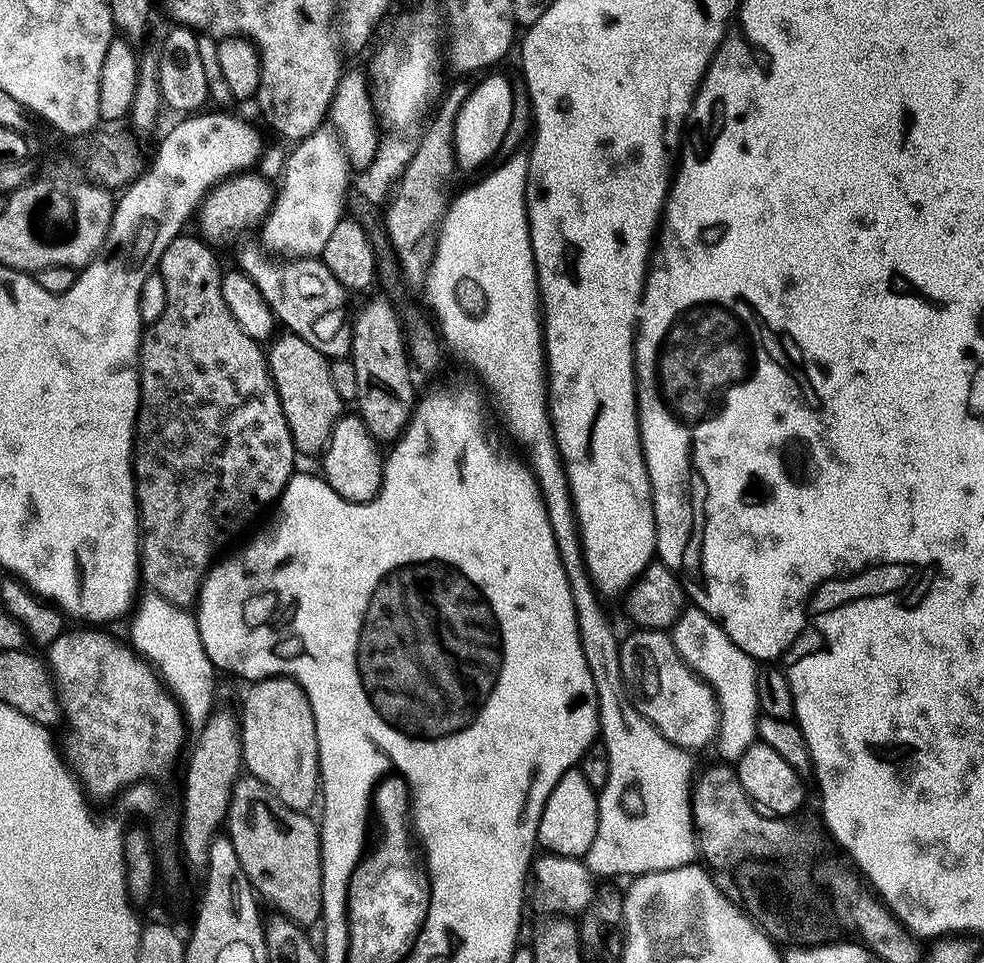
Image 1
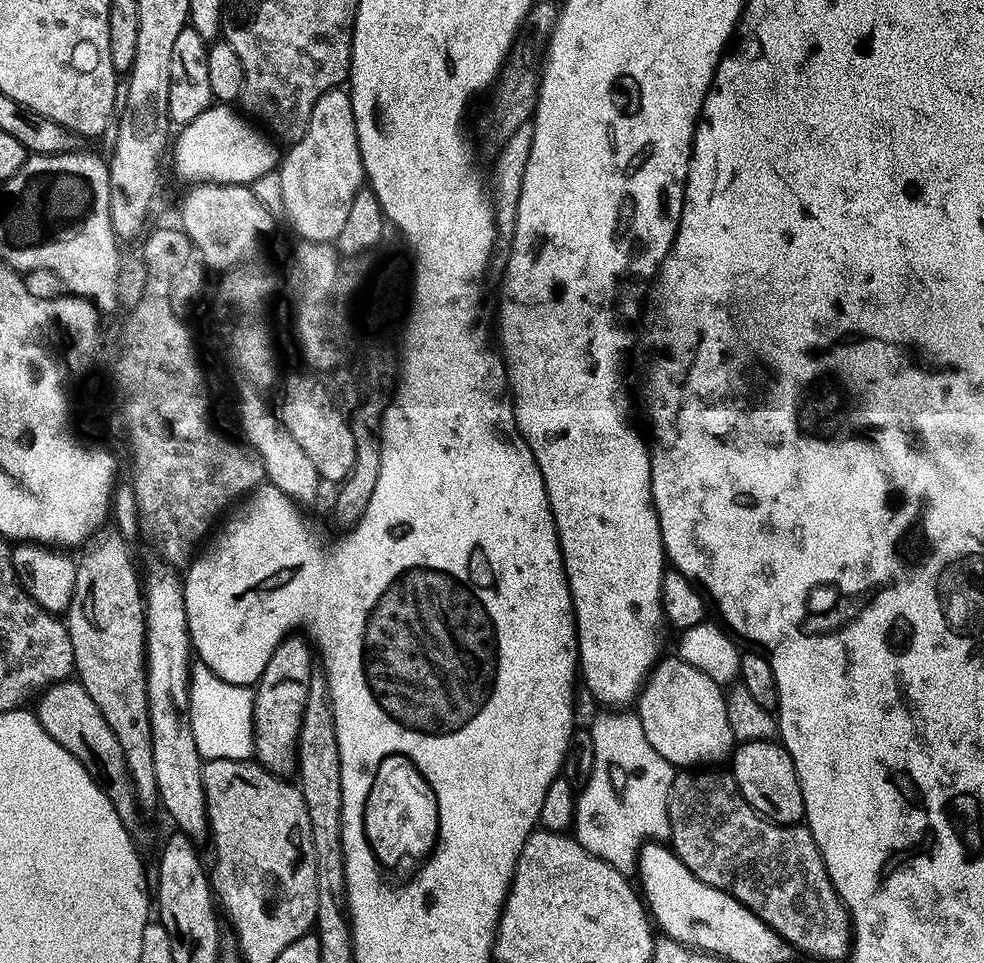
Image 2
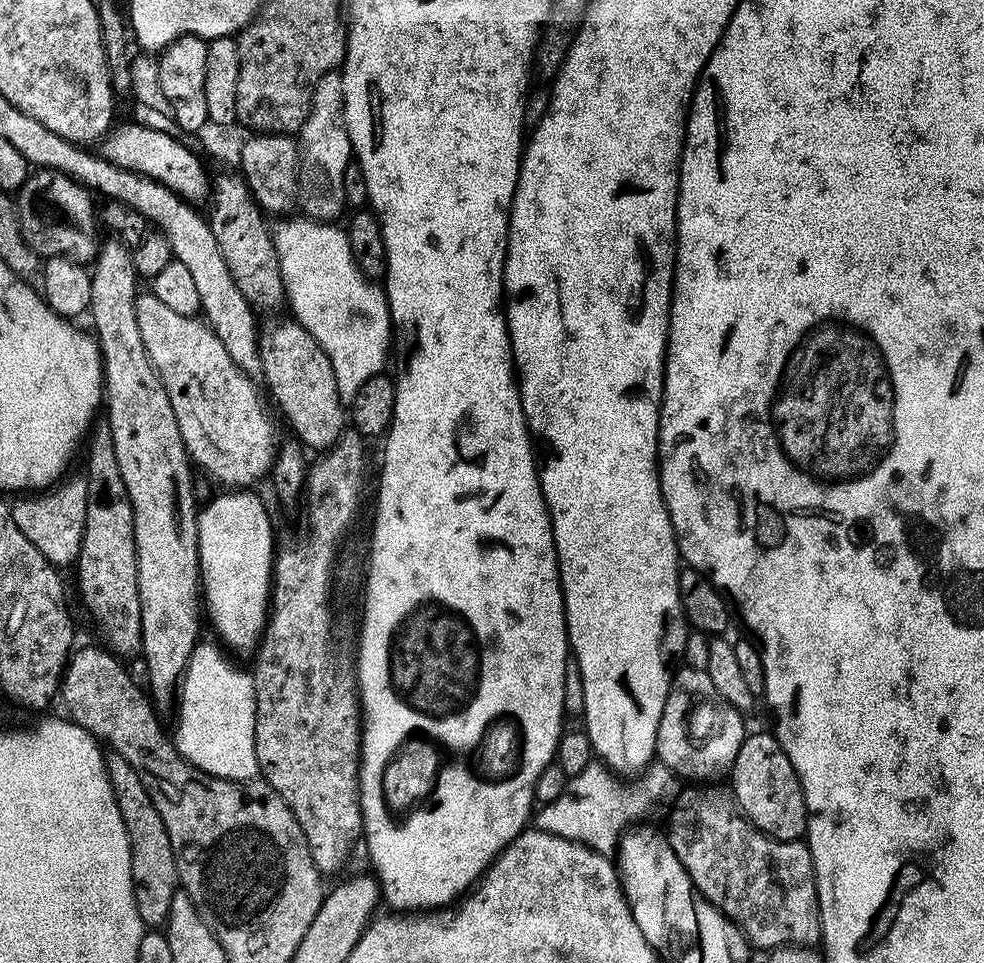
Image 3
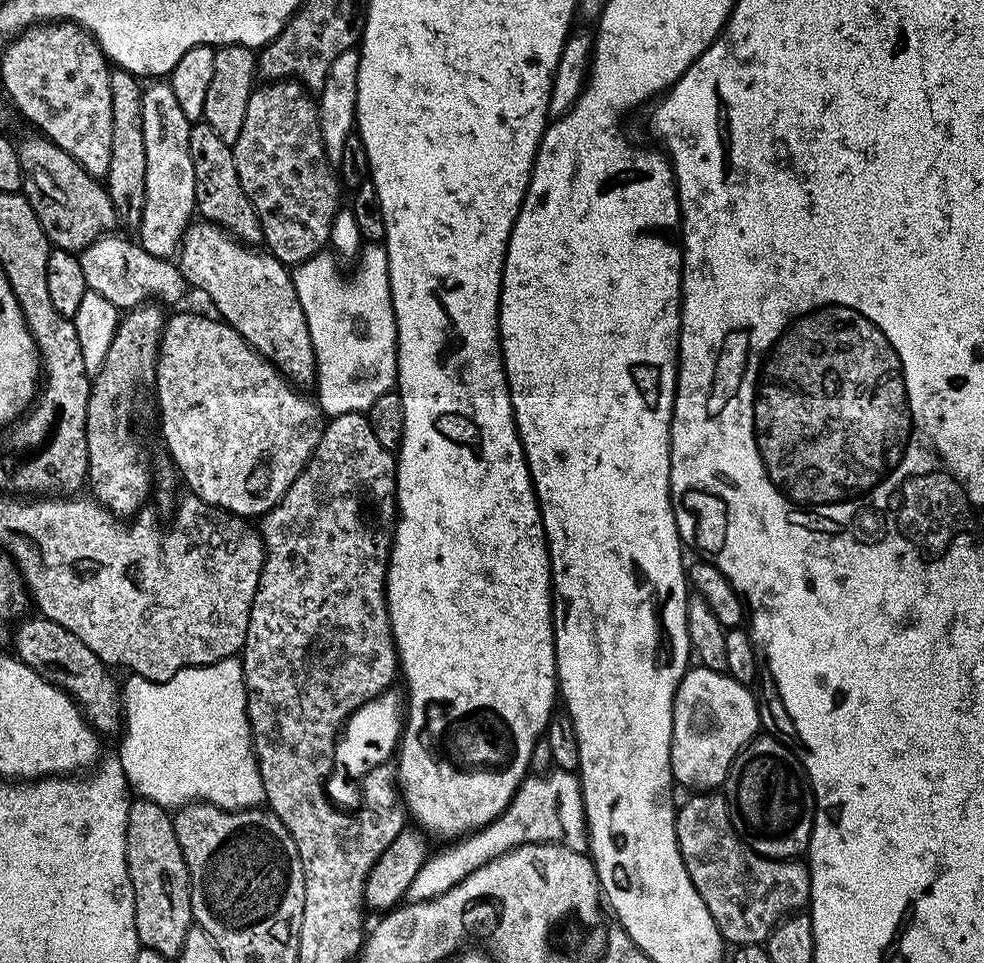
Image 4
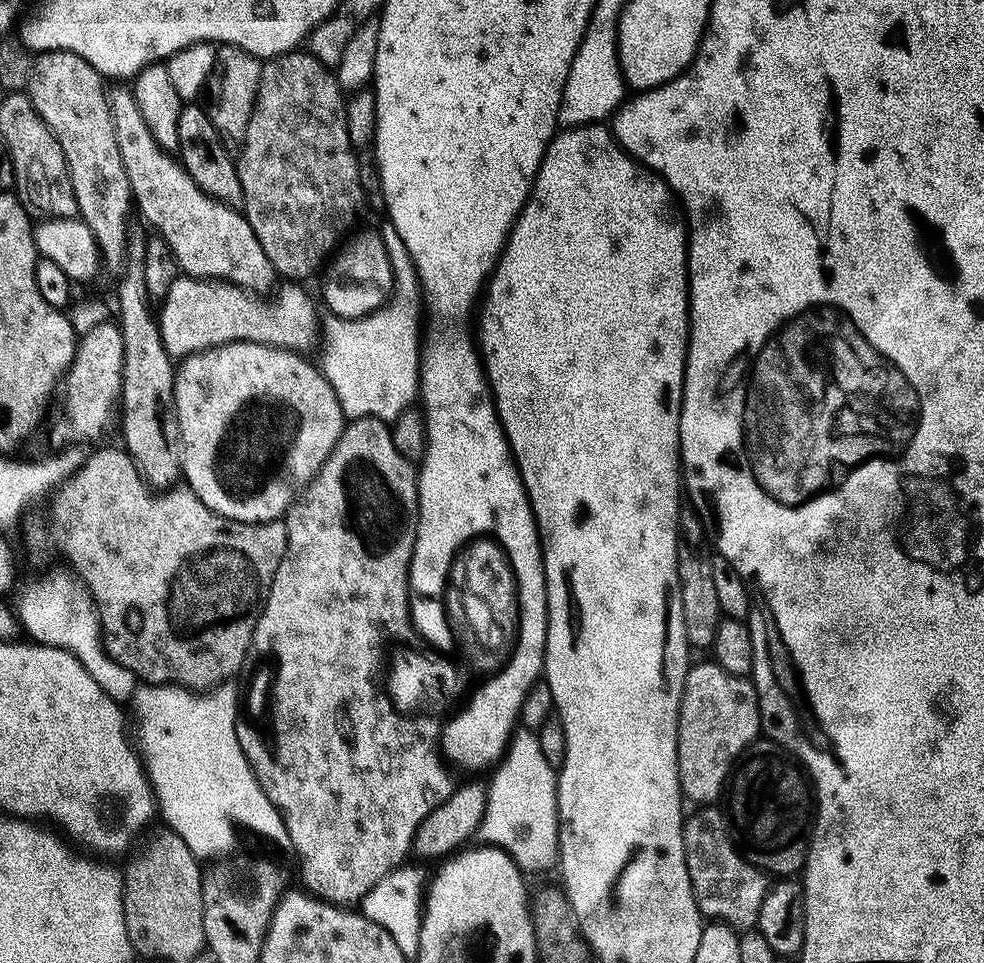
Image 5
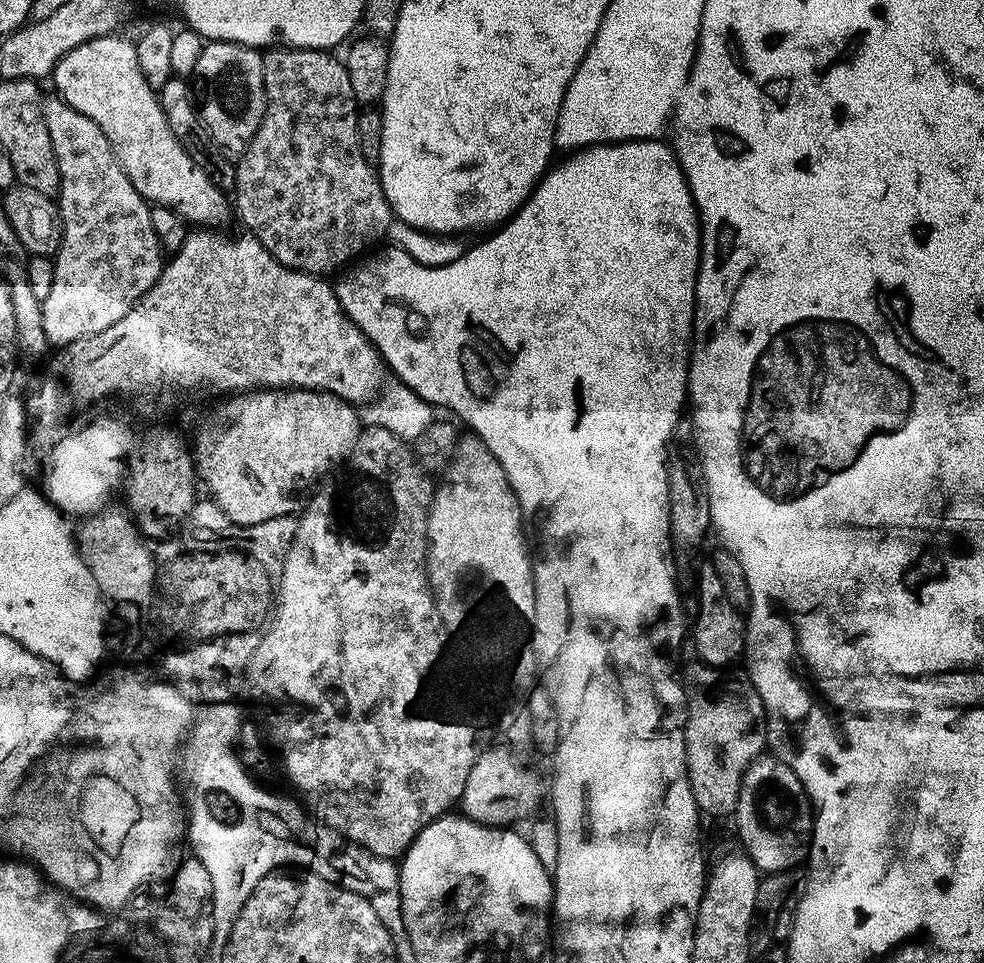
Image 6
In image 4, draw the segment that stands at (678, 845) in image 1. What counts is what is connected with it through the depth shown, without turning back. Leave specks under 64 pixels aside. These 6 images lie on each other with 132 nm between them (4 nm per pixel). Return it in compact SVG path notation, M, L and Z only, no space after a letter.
M552 770L547 774L529 774L497 820L453 843L456 844L453 848L425 860L414 882L410 882L407 899L412 902L431 900L437 893L458 886L458 882L478 870L478 866L523 844L559 844L561 841L576 852L584 852L588 847L588 821L584 819L584 799L580 797L577 773Z

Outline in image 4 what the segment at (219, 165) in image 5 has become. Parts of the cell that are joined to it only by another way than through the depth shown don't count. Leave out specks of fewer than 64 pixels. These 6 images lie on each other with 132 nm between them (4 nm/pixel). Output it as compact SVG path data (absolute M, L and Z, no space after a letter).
M193 123L190 130L190 158L194 162L194 194L196 195L196 212L207 223L225 228L231 236L249 246L264 243L262 222L238 182L238 166L234 166L232 145L222 142L220 135L209 124Z

